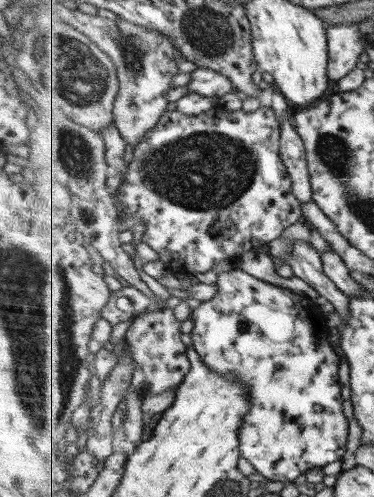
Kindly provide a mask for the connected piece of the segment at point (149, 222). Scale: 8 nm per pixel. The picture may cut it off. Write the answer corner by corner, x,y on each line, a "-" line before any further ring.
261,105
256,111
243,112
242,109
234,111
225,110
223,106
215,106
210,111
200,113
198,116
185,116
183,112
174,109
165,111
160,122
152,130
147,131
145,141
135,145
133,150
129,150
125,158
127,171
124,175
124,181
120,183
118,194
114,199
116,206
123,211
120,217
122,230
133,230
137,224
145,223
145,230
142,234
142,242
155,249
160,260
166,264
167,271
173,274
185,274
194,272
209,272
215,264
223,260
232,260
242,257
245,253
253,250
255,244
268,244
275,239
279,239
285,232
285,229
299,222
303,215
301,212
301,202
296,198
292,190
292,177
288,168
285,166
280,146
282,130
280,122
275,116
275,112
269,105

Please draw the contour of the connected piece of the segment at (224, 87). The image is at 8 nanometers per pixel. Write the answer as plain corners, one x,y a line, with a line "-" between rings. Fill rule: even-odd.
198,68
191,72
191,80
187,84
189,93
196,93
198,98
220,98
231,93
233,82
215,70

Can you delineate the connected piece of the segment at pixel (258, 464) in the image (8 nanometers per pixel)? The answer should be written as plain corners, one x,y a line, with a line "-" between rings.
231,268
229,271
219,273
217,276
217,293
213,298
201,302
197,308
191,312
191,320
193,321
193,329
191,330
192,346
203,357
205,363
213,369
221,373
221,375
239,375
239,379
245,383
247,387
247,396
251,410
245,416
245,422
239,430
239,439
241,439
241,456
247,459
259,474
267,477
271,481
278,480
295,480
297,476
305,474
307,470
313,468
323,468
326,464
343,460
347,446
347,434
349,434
349,420
343,412
343,394
341,394
341,382
339,382
339,368
341,368
341,357
329,343
329,328
324,324
325,318
321,317
318,307
314,305
311,298
299,292
292,292
286,288
275,286
259,280
247,272
243,272
240,268

